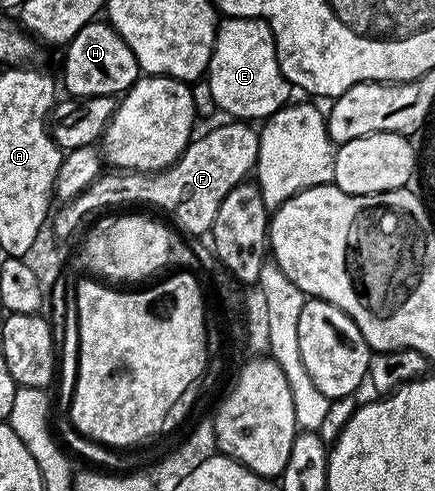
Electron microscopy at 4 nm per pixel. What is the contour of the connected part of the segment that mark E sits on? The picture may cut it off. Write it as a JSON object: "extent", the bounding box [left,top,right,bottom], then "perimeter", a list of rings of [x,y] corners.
{"extent":[208,16,292,122],"perimeter":[[[227,16],[219,23],[216,42],[210,59],[208,83],[212,90],[215,109],[227,112],[227,117],[238,122],[265,122],[283,107],[291,103],[292,85],[280,70],[280,62],[274,45],[274,35],[268,21],[256,16]]]}

